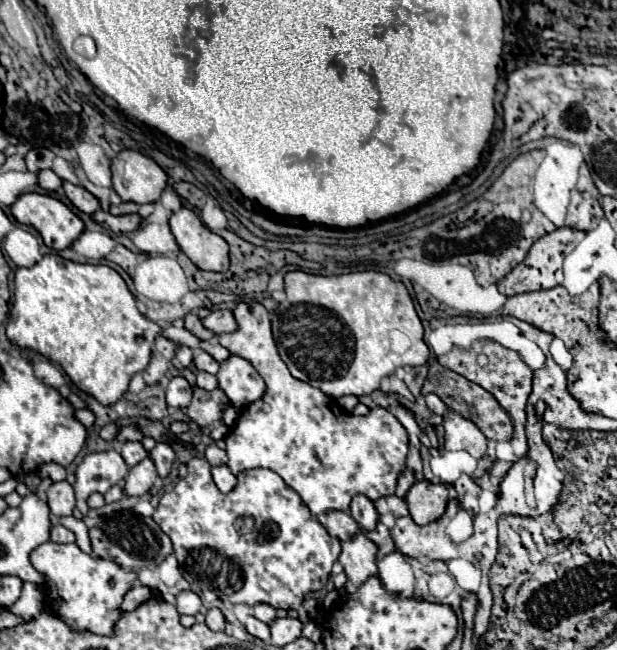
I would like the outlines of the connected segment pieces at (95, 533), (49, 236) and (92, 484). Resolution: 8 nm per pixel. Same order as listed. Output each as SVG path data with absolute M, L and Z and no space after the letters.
M115 512L109 518L101 518L99 524L95 524L89 530L91 544L95 556L103 560L111 560L119 564L125 570L133 568L155 568L159 566L169 554L173 554L173 546L167 538L167 534L153 522L153 518L143 518L137 514L127 514L127 512Z
M21 194L11 212L17 222L37 228L45 246L55 250L69 248L85 230L83 220L75 212L45 194Z
M117 450L87 454L75 472L77 508L83 512L83 504L89 494L93 492L105 494L111 486L119 484L127 472L129 472L129 466Z

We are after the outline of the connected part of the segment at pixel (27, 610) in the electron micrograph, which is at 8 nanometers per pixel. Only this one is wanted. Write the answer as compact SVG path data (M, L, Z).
M25 582L21 596L15 604L5 606L9 612L21 616L23 620L33 620L37 618L41 612L45 612L45 604L43 604L43 590L33 584L33 582Z

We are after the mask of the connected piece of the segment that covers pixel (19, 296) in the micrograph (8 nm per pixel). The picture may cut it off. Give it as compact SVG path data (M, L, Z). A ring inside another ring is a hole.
M47 254L31 268L17 268L13 296L15 296L15 300L13 300L13 306L9 312L9 322L7 322L9 340L21 348L33 348L33 350L41 352L43 356L47 356L49 360L61 364L63 370L69 374L69 378L81 390L95 396L101 404L113 404L127 392L133 374L143 372L145 366L149 364L151 344L161 334L181 346L205 350L217 362L223 362L229 356L229 350L225 350L219 342L211 344L209 340L201 340L185 328L183 330L177 330L177 328L161 330L155 322L151 322L137 310L135 298L129 292L125 280L109 266L77 264L77 262L65 260L57 254Z

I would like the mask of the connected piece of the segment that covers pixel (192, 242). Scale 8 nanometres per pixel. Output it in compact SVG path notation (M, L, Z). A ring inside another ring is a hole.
M181 208L173 212L169 226L181 250L197 268L213 272L229 270L229 244L225 238L211 232L193 210Z

